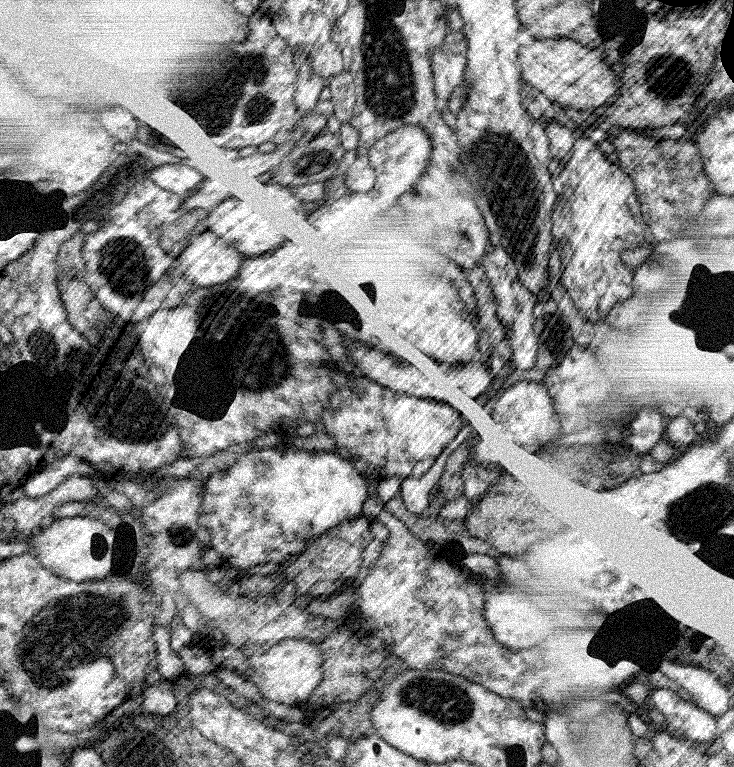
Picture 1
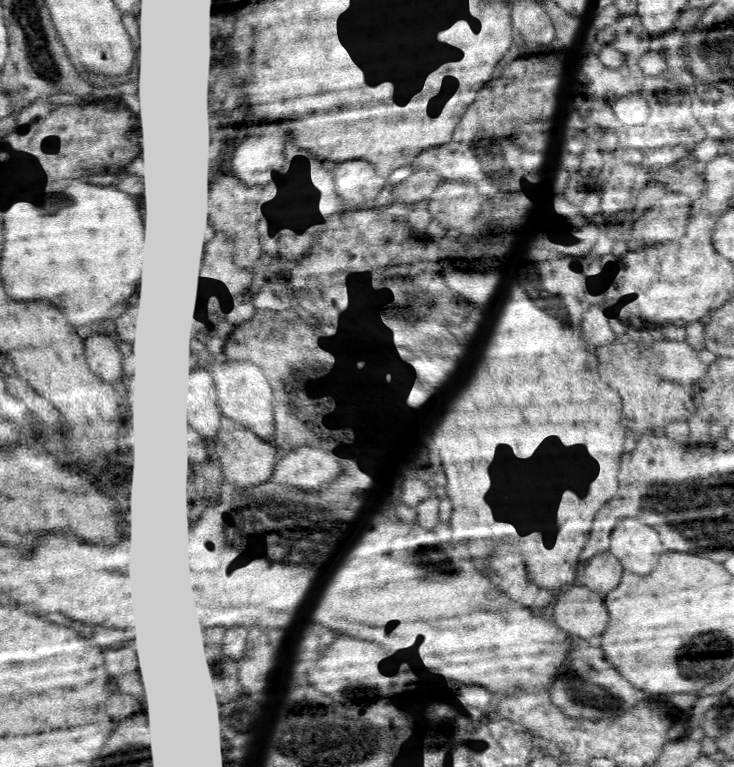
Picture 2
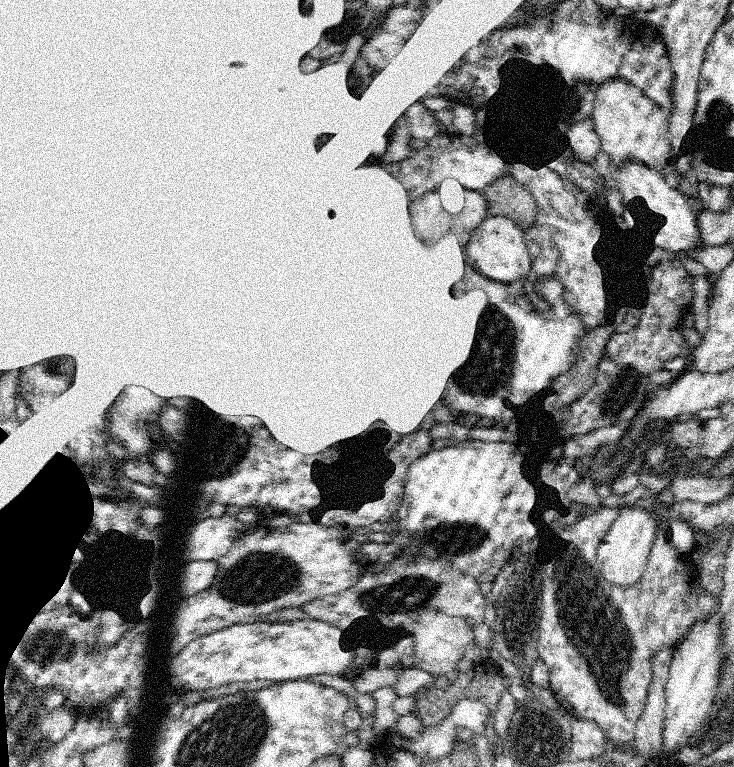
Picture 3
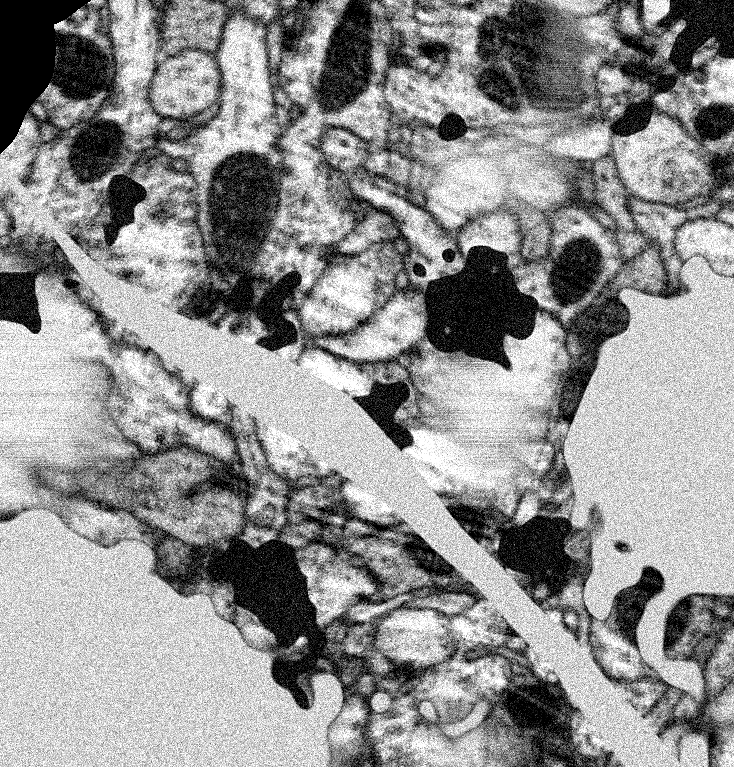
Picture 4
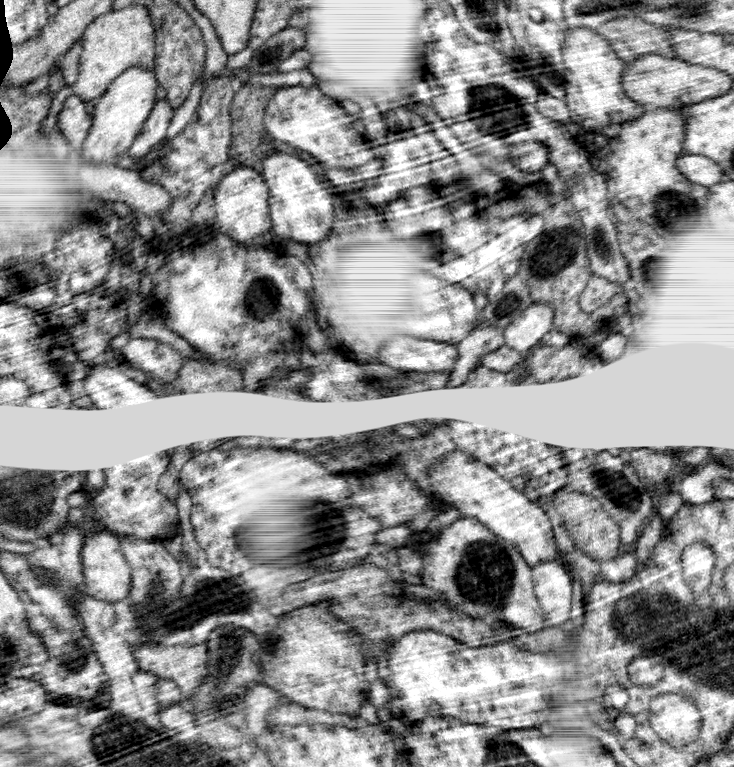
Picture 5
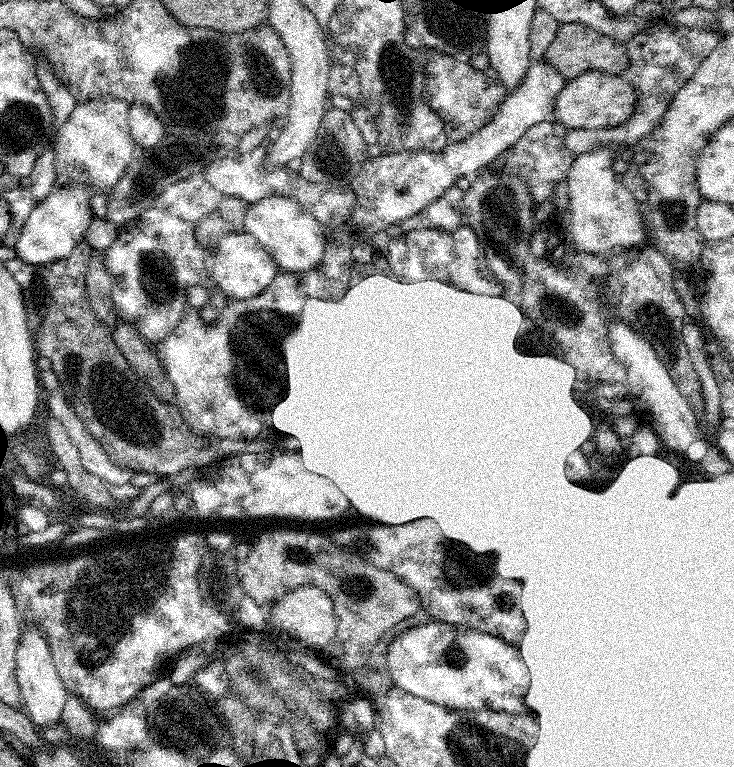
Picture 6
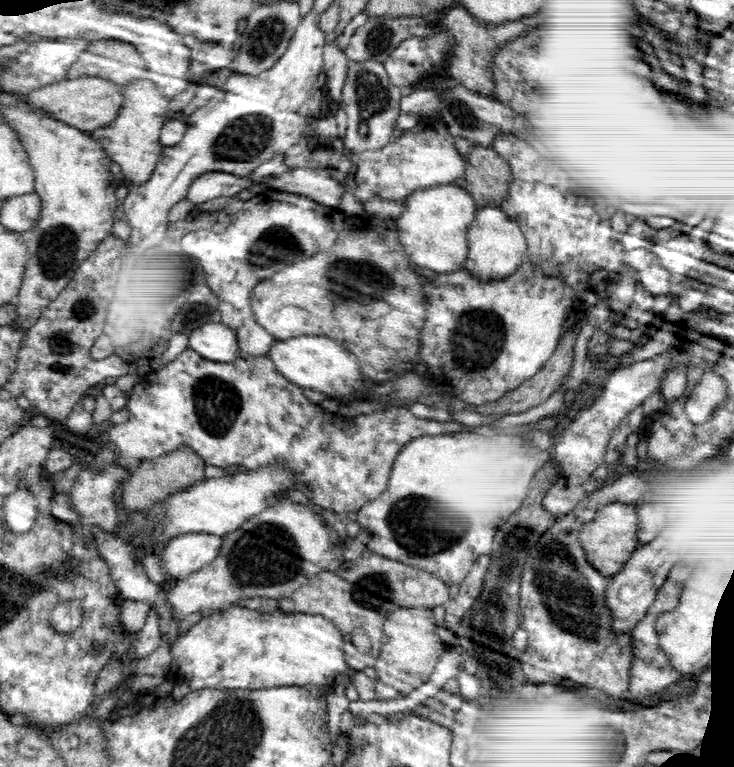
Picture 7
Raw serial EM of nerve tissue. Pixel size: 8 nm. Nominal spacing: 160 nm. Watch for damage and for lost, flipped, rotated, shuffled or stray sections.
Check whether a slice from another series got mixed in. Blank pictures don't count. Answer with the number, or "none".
2

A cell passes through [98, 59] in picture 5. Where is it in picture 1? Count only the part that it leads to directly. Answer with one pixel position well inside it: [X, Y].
[68, 160]

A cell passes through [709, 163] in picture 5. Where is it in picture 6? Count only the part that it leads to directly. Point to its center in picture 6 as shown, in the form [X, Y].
[718, 222]

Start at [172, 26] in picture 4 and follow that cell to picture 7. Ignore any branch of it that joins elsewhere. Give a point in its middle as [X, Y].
[109, 61]

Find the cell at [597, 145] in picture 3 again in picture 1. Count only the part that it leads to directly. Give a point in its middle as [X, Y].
[119, 122]

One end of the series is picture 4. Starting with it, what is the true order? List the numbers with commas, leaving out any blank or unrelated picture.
4, 1, 6, 3, 7, 5

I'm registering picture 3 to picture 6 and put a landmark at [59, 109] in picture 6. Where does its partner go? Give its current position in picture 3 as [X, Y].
[672, 113]

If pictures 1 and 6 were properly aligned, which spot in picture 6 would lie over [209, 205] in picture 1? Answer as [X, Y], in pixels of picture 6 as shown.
[242, 204]

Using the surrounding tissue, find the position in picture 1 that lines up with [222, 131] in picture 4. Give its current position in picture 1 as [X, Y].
[515, 125]

